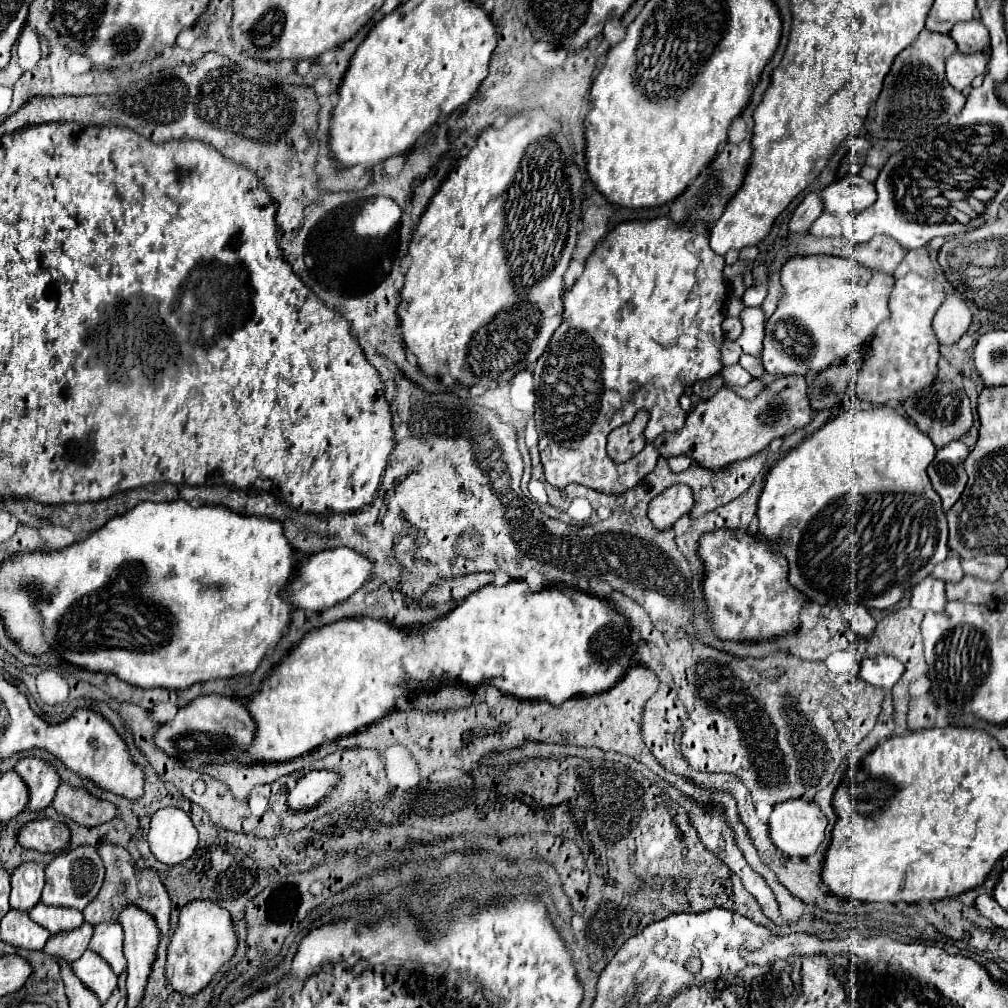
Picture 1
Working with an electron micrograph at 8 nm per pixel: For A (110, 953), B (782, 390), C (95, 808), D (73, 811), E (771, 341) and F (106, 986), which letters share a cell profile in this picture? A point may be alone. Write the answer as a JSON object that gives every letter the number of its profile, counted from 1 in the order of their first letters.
{"A":1,"B":2,"C":3,"D":3,"E":4,"F":5}

